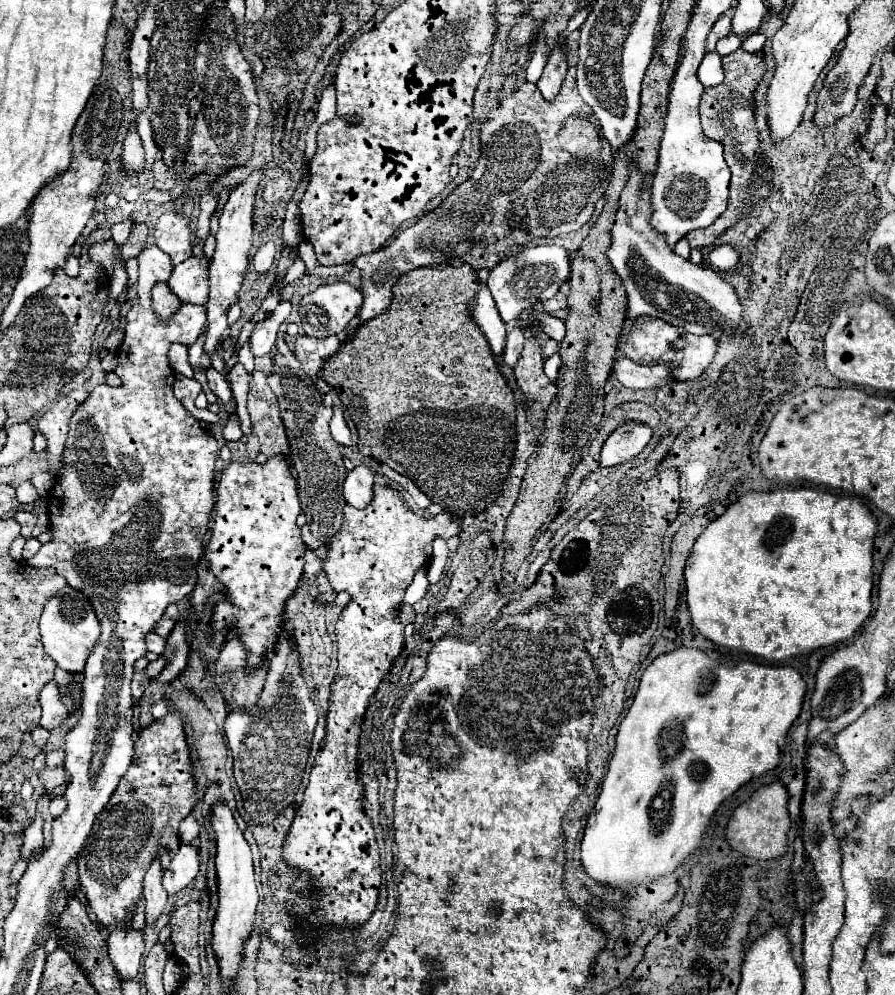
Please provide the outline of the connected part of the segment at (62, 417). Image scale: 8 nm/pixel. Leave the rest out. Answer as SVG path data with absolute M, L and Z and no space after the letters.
M77 387L71 389L69 393L65 393L63 397L59 397L45 413L43 417L37 421L39 431L45 433L47 437L47 453L49 457L49 467L47 471L53 473L59 465L59 457L63 453L65 441L67 441L67 433L69 433L69 419L75 413L75 409L89 397L89 391L85 387Z

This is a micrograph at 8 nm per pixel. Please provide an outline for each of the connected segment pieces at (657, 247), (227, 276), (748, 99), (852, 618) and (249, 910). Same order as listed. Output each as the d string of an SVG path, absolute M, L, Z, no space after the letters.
M631 161L629 179L621 193L611 231L613 241L607 249L607 257L627 291L627 321L635 319L635 315L651 315L665 319L675 327L683 327L689 333L709 333L717 337L723 327L737 323L743 313L743 305L739 303L735 289L729 287L729 283L713 269L693 265L691 261L675 255L667 245L665 235L651 227L651 213L651 187L645 181L643 171L637 167L637 161Z
M253 171L247 181L243 181L231 195L229 201L225 203L221 215L219 215L219 231L217 231L217 247L215 247L215 255L211 261L211 291L209 291L209 301L207 301L207 319L209 319L209 329L205 335L205 347L203 351L211 357L219 345L223 345L229 337L229 323L227 323L227 311L231 305L235 305L239 301L239 289L241 283L245 279L247 273L247 265L249 265L249 253L251 253L251 233L253 233L253 225L251 225L251 211L253 211L253 201L255 201L255 193L261 185L263 173L261 171Z
M737 49L735 53L723 57L723 71L725 71L725 81L719 87L705 89L705 93L703 93L701 124L705 137L719 141L725 149L725 161L727 161L731 175L733 175L731 177L733 205L727 207L727 211L711 227L687 233L689 245L697 247L697 249L711 247L711 243L715 243L719 235L723 235L739 219L745 217L745 213L747 213L745 199L749 195L749 187L757 181L757 167L759 167L757 149L761 145L761 137L755 127L755 91L767 71L767 65L765 65L761 53L745 53L743 49Z
M777 487L771 491L747 491L743 497L733 501L721 517L711 521L707 529L697 537L687 565L685 565L685 583L687 583L687 605L693 615L693 625L709 641L737 649L759 659L781 663L797 655L805 655L817 647L835 645L847 641L855 635L857 627L871 615L871 589L873 589L873 537L877 533L877 517L867 509L867 505L855 495L833 495L823 489L813 487Z
M223 803L213 805L211 825L217 835L215 867L217 867L217 885L219 885L219 907L213 923L213 947L221 965L223 979L231 979L239 971L243 943L249 937L249 933L255 929L255 909L259 903L259 895L253 879L253 861L251 861L249 843L245 841L227 805Z

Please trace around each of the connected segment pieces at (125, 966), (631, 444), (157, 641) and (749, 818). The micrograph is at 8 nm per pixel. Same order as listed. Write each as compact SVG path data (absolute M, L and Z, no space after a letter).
M115 927L109 935L109 957L121 977L137 977L139 963L145 951L143 929Z
M629 421L621 427L617 427L609 439L603 445L601 451L601 467L613 467L627 459L633 459L643 451L643 447L649 443L653 431L651 427L643 423Z
M151 631L145 639L147 639L147 649L149 649L149 651L153 651L153 653L157 653L157 655L161 655L161 653L165 651L165 639L159 637L157 633Z
M771 783L757 789L745 799L731 815L727 823L727 843L731 849L753 859L775 859L787 849L787 831L791 827L787 813L787 789L781 783Z

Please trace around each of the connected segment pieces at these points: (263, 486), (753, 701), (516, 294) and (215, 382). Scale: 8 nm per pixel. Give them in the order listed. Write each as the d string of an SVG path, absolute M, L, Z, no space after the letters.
M281 455L271 457L265 465L233 463L221 473L221 479L217 483L217 511L211 521L211 539L205 549L205 557L215 577L227 587L227 595L225 601L217 603L211 627L215 631L227 627L239 635L239 639L249 649L249 669L255 669L257 663L267 655L267 651L275 649L275 643L281 635L291 637L291 633L281 627L281 621L283 607L297 589L303 573L305 543L301 541L299 527L295 525L299 513L301 503L297 497L297 483L293 479L289 461Z
M681 647L681 649L659 655L645 669L645 673L641 677L641 683L639 683L639 689L635 693L633 705L629 707L625 719L619 725L617 745L615 745L613 759L609 761L609 771L605 775L603 789L597 797L597 803L595 803L593 811L587 817L585 837L581 841L581 861L583 861L583 867L585 867L587 875L593 877L595 881L611 883L611 885L617 885L617 887L623 887L623 885L625 887L639 887L639 885L649 885L651 881L655 881L661 875L673 873L687 859L687 855L691 855L699 847L701 837L703 837L705 829L709 827L711 817L717 811L717 807L727 797L731 797L749 779L777 767L777 763L781 759L781 745L785 743L789 727L793 725L793 721L801 713L805 693L807 693L807 685L805 685L803 677L799 675L797 669L793 669L789 665L769 665L769 663L761 665L761 663L755 663L751 659L741 659L735 667L725 667L719 661L713 661L705 651L687 649L687 647Z
M559 245L529 247L509 259L505 259L497 267L493 267L487 287L497 303L503 323L515 325L515 321L519 319L519 315L525 309L535 307L537 303L541 303L545 299L551 299L559 291L559 287L569 281L569 275L571 275L571 259L569 259L569 253L565 247L559 247Z
M207 367L205 369L207 373L207 381L209 381L209 389L217 395L219 401L223 401L223 407L225 407L227 415L235 415L235 401L232 399L232 392L229 388L227 380L221 373L217 373L213 367Z

